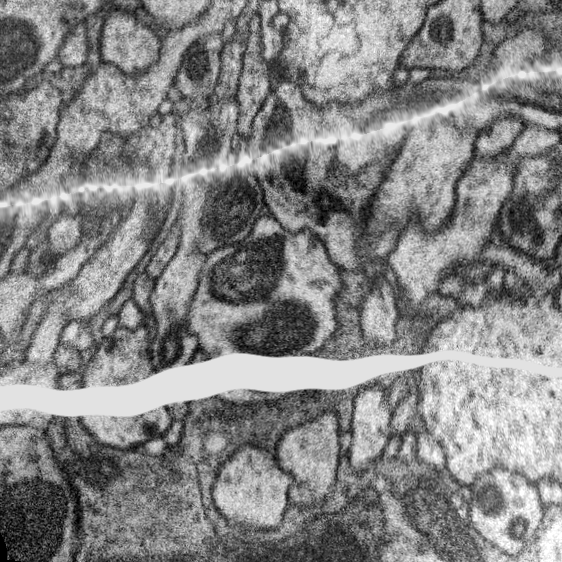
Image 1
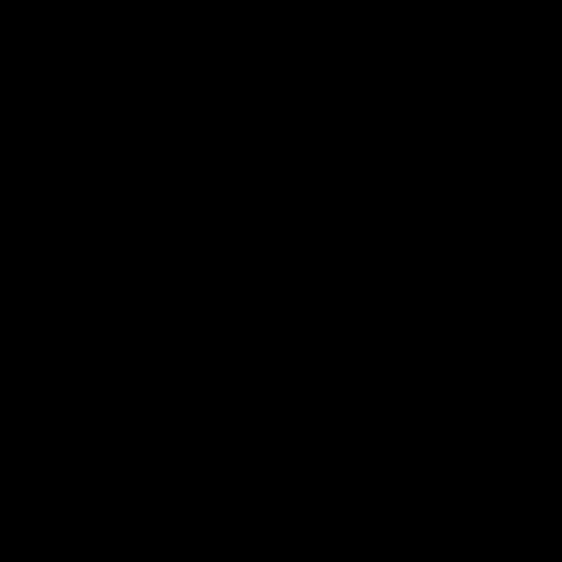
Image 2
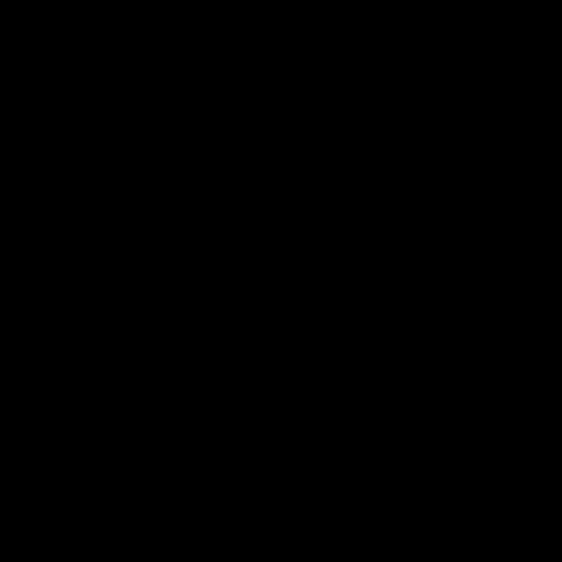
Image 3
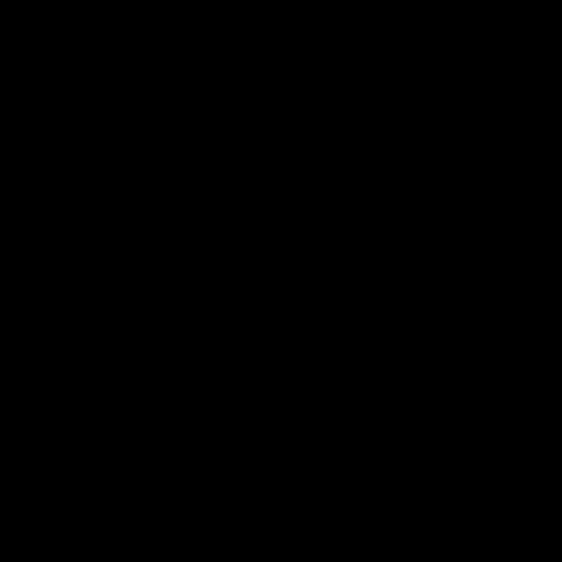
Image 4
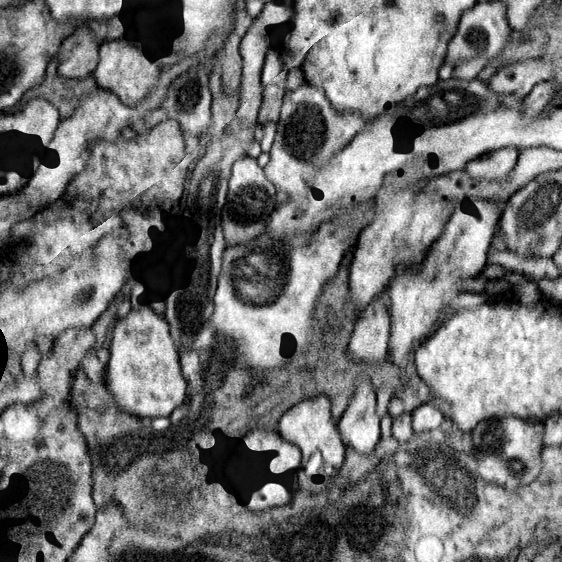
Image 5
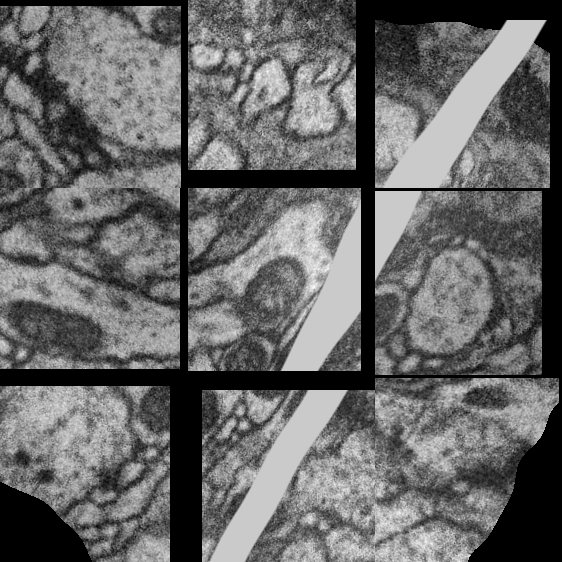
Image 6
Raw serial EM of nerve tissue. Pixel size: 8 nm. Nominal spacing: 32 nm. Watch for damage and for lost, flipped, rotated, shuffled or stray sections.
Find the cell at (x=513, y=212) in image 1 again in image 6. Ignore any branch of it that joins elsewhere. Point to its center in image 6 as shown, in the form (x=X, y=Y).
(x=10, y=178)

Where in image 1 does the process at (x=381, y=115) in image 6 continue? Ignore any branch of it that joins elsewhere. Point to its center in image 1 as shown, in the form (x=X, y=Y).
(x=250, y=490)

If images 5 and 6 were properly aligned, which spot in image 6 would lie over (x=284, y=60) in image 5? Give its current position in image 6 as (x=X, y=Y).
(x=112, y=471)

